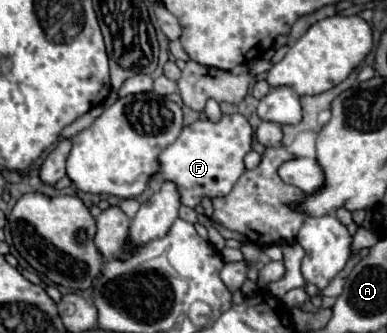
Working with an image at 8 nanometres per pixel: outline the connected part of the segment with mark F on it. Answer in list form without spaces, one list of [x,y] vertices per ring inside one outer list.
[[[222,115],[222,119],[218,123],[210,123],[208,119],[196,121],[188,127],[184,127],[182,133],[178,135],[178,139],[160,153],[160,157],[158,157],[160,167],[152,175],[152,181],[174,183],[178,189],[178,195],[180,195],[180,203],[186,207],[200,205],[204,197],[208,197],[208,199],[226,197],[232,191],[232,187],[236,185],[236,181],[240,179],[240,175],[246,171],[242,161],[244,161],[244,155],[250,151],[250,145],[252,145],[252,127],[246,121],[246,117],[242,117],[242,115]]]

